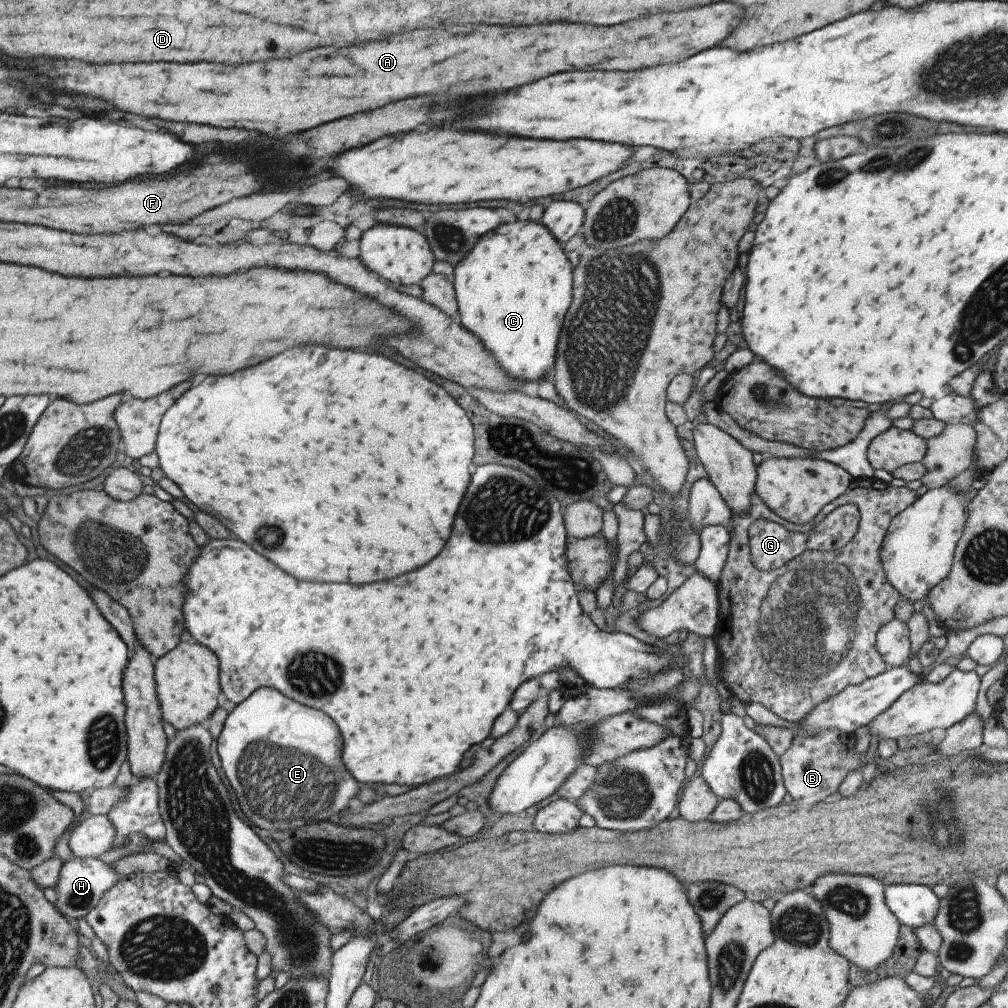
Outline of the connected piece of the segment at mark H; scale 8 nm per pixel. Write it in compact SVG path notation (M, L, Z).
M72 856L60 869L57 886L54 888L57 893L54 906L63 917L85 918L91 910L97 907L102 895L112 888L120 877L110 864L98 859L98 857Z

